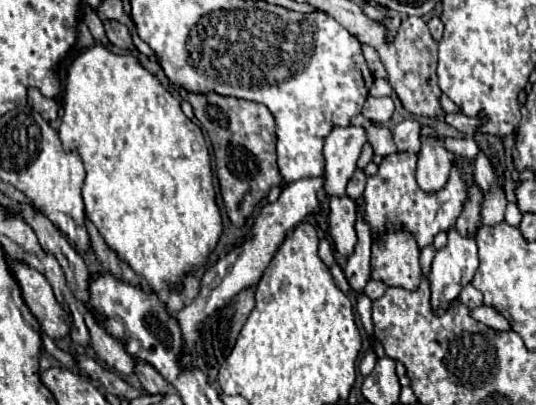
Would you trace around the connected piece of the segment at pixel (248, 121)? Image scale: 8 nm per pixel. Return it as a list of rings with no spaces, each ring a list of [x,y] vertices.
[[[177,85],[173,87],[181,95],[181,99],[191,103],[195,117],[207,129],[213,143],[215,167],[217,167],[217,177],[221,185],[221,195],[227,205],[227,215],[233,225],[243,227],[247,217],[259,205],[259,201],[267,197],[269,189],[273,185],[279,185],[279,187],[285,185],[277,169],[275,119],[271,111],[259,103],[233,99],[233,97],[219,97],[217,93],[211,93],[211,95],[189,93]]]

